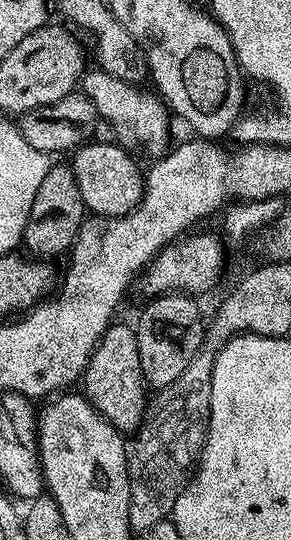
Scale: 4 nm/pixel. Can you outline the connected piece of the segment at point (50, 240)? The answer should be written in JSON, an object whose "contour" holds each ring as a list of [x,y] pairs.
{"contour":[[[51,165],[44,181],[36,192],[36,201],[26,218],[26,228],[22,234],[21,246],[31,251],[31,256],[39,260],[53,260],[53,255],[65,256],[74,245],[74,239],[82,228],[82,220],[88,212],[80,197],[80,185],[76,185],[73,166],[58,167]]]}

